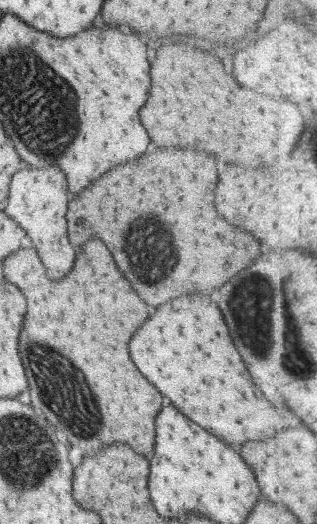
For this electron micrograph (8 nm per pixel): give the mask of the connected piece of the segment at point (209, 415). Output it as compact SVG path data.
M183 295L167 305L161 305L157 313L149 317L131 337L129 351L135 367L145 375L145 379L159 391L167 393L165 397L175 403L183 415L229 445L259 441L275 431L285 433L291 427L291 409L273 407L265 401L263 393L251 381L231 335L227 333L221 311L213 301L209 301L209 297Z

